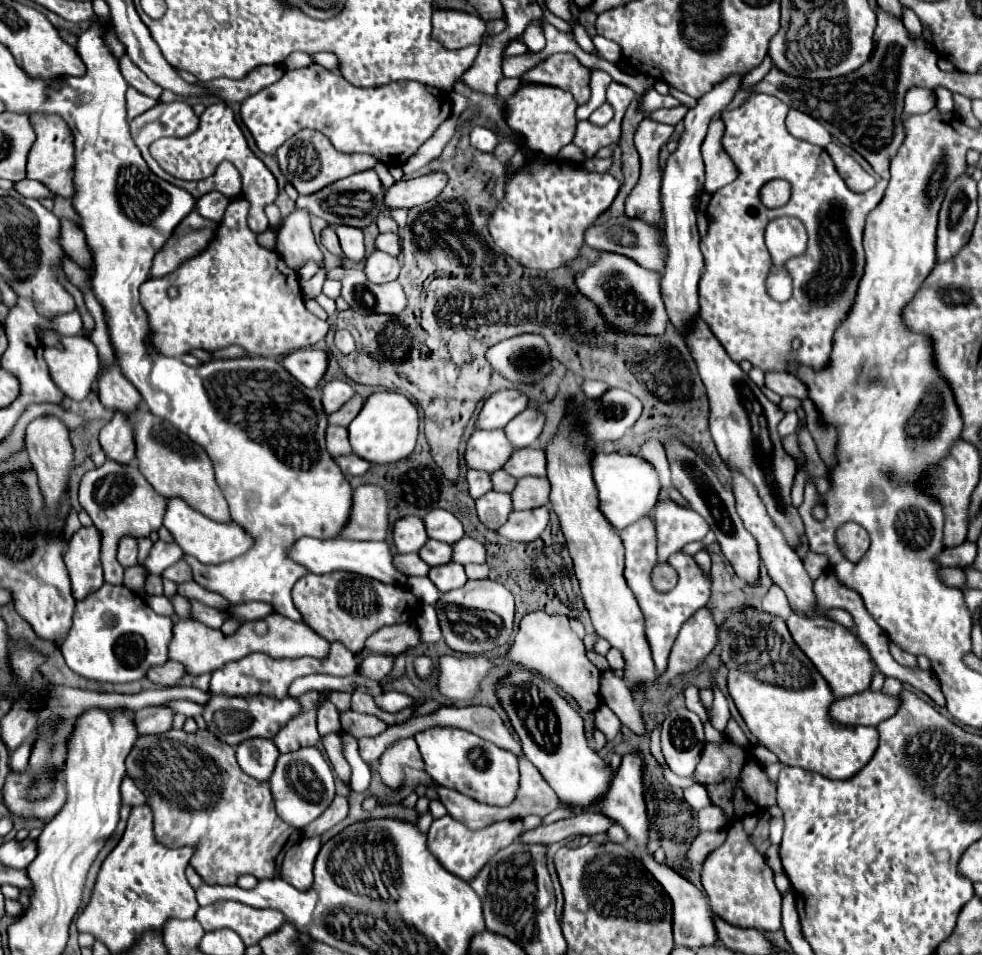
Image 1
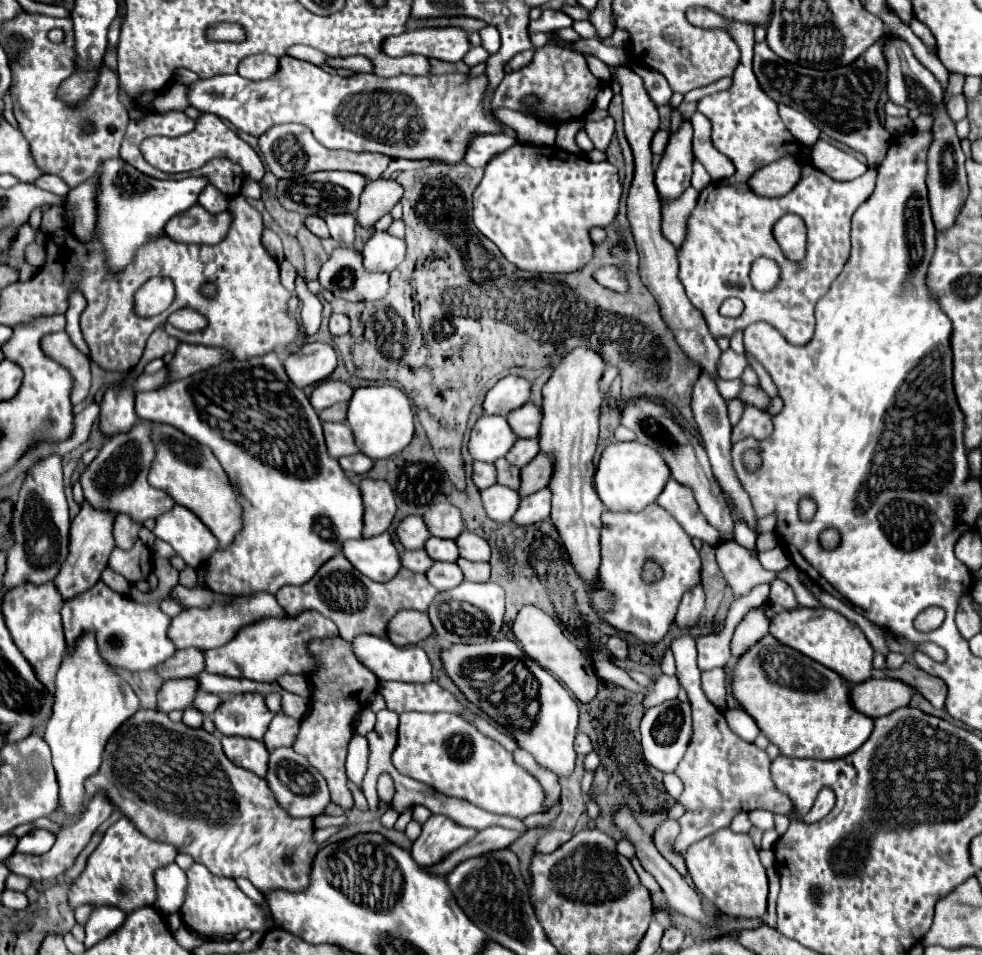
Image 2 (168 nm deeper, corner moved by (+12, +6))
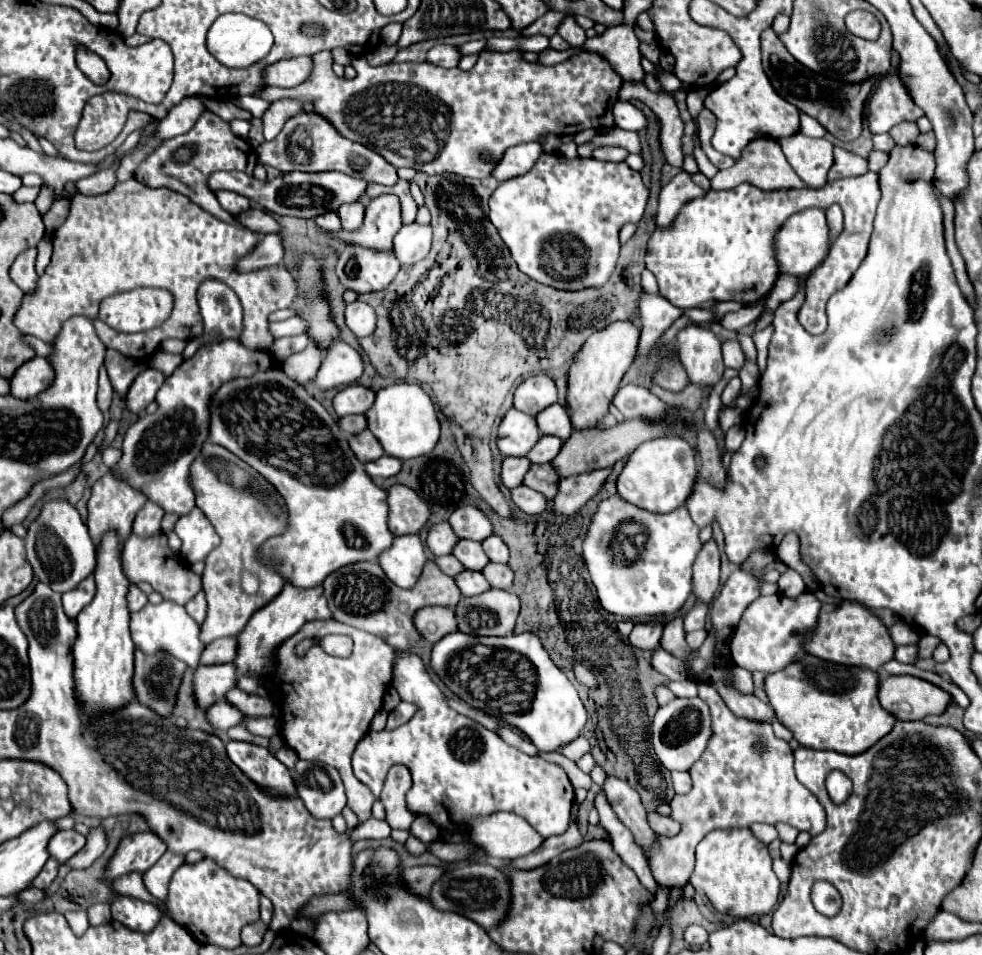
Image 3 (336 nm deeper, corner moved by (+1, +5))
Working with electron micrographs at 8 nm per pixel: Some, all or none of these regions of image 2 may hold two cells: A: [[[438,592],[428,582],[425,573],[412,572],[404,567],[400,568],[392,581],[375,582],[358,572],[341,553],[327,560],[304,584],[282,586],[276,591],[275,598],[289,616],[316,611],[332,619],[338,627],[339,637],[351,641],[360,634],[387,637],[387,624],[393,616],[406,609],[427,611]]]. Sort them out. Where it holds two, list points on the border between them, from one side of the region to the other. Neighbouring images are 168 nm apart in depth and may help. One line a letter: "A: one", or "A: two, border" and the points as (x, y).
A: one

